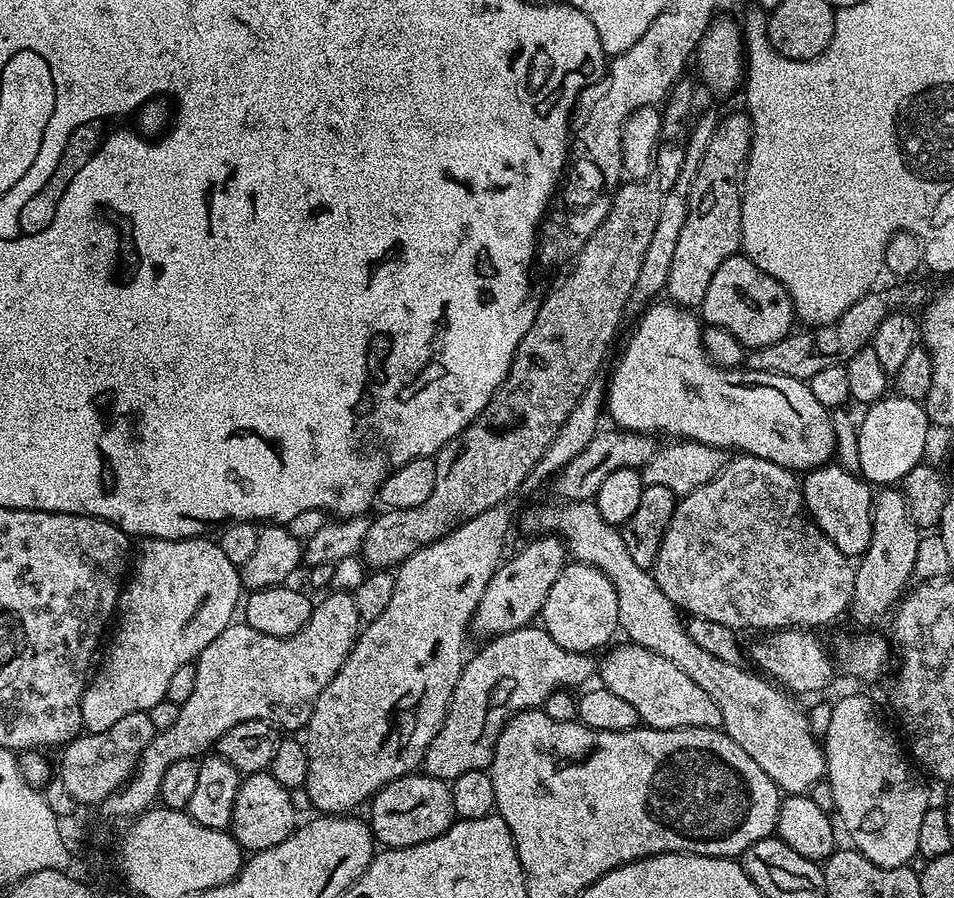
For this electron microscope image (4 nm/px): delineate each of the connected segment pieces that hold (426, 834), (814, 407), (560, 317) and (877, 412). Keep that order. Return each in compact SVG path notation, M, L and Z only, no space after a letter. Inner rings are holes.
M409 774L391 780L372 797L371 808L372 834L375 843L384 848L405 848L430 842L430 838L438 838L450 830L458 819L449 781L427 774Z
M652 302L639 313L640 321L632 328L632 333L628 336L628 341L624 344L624 353L616 360L616 365L612 368L612 377L606 380L607 399L606 416L612 420L611 423L617 428L624 429L625 432L646 432L649 434L659 434L661 437L672 436L668 438L679 438L681 441L692 440L695 444L709 444L712 448L722 448L731 450L731 448L740 447L741 453L757 456L763 460L774 462L778 466L789 470L811 470L820 467L821 464L827 464L833 459L836 442L834 426L829 409L814 398L814 394L808 389L805 381L798 378L790 378L786 374L774 374L773 372L759 372L747 366L735 368L720 367L709 359L707 351L703 346L702 324L695 311L680 307L679 304L671 302Z
M681 78L672 85L672 91L668 93L662 104L661 116L661 136L660 145L658 146L657 161L654 162L654 168L650 174L641 180L629 179L627 182L621 183L616 191L612 194L612 205L606 214L606 218L602 222L602 226L598 226L598 230L594 230L594 234L590 234L590 238L586 242L586 246L582 246L582 250L576 255L575 260L571 261L570 267L567 269L568 277L545 298L544 301L539 301L536 309L536 317L530 326L530 330L526 330L526 334L518 342L516 353L512 359L512 365L508 371L508 377L504 379L498 386L498 390L490 398L490 402L478 414L478 418L474 418L474 422L470 422L468 428L462 429L457 436L450 442L446 442L446 446L441 448L436 453L434 459L437 468L437 478L434 481L434 490L430 493L430 498L423 502L420 506L413 506L410 509L392 509L381 511L382 514L377 520L373 519L366 530L366 538L362 542L360 552L362 559L369 569L372 570L392 570L403 564L406 558L410 558L420 548L424 548L427 544L433 544L435 540L441 540L447 532L453 532L460 524L465 524L466 521L472 520L478 514L482 514L486 510L495 508L505 503L511 492L520 492L524 487L524 479L533 470L538 460L545 454L546 448L550 446L550 442L554 441L554 436L558 434L559 427L566 422L567 415L574 409L575 403L582 397L583 391L590 382L597 379L600 366L604 362L604 355L608 352L608 347L612 344L612 339L616 336L616 331L620 328L620 319L624 316L624 307L629 307L631 292L634 290L634 284L638 279L638 274L641 273L642 262L645 259L646 250L649 243L652 241L654 229L657 228L659 214L661 214L662 198L666 198L666 190L670 190L670 186L674 186L674 178L678 178L678 170L682 170L682 158L686 158L686 146L688 145L688 133L690 125L694 120L694 111L692 107L696 104L696 88L688 81L688 78Z
M888 394L869 405L865 412L857 425L859 473L874 486L895 485L925 457L930 421L923 403L899 394Z

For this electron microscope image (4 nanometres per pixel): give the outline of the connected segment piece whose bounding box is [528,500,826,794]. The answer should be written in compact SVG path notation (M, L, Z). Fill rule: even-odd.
M569 500L556 502L553 508L532 508L528 512L528 524L540 528L536 530L541 533L559 536L573 561L600 568L617 592L619 631L624 631L631 643L662 654L666 662L674 662L682 674L698 682L714 698L722 714L722 730L766 770L781 793L808 794L816 783L825 779L824 749L808 725L807 714L800 712L792 701L795 699L771 679L755 671L747 672L747 667L739 664L722 662L722 658L714 658L714 654L697 646L694 638L686 634L685 621L676 605L662 594L655 575L634 563L626 550L623 531L617 525L607 524L592 500Z

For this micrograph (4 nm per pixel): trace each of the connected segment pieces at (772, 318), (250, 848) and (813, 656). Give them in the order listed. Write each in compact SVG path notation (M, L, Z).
M743 254L726 258L726 262L714 270L714 278L710 278L710 286L706 286L706 298L698 312L705 325L724 327L748 350L786 338L793 331L792 320L797 319L788 291L770 274L760 272Z
M271 771L250 772L241 779L240 789L234 800L230 831L245 853L251 854L270 850L278 842L286 842L290 834L298 827L296 804L292 801L293 793L283 788L272 777Z
M802 628L768 630L757 635L760 637L749 648L747 645L746 656L749 661L753 660L757 664L755 667L765 677L771 678L789 693L820 692L832 680L834 660L829 645L827 648L816 635L815 631Z

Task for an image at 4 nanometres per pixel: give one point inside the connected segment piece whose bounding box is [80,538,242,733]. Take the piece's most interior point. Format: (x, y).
(180, 594)

